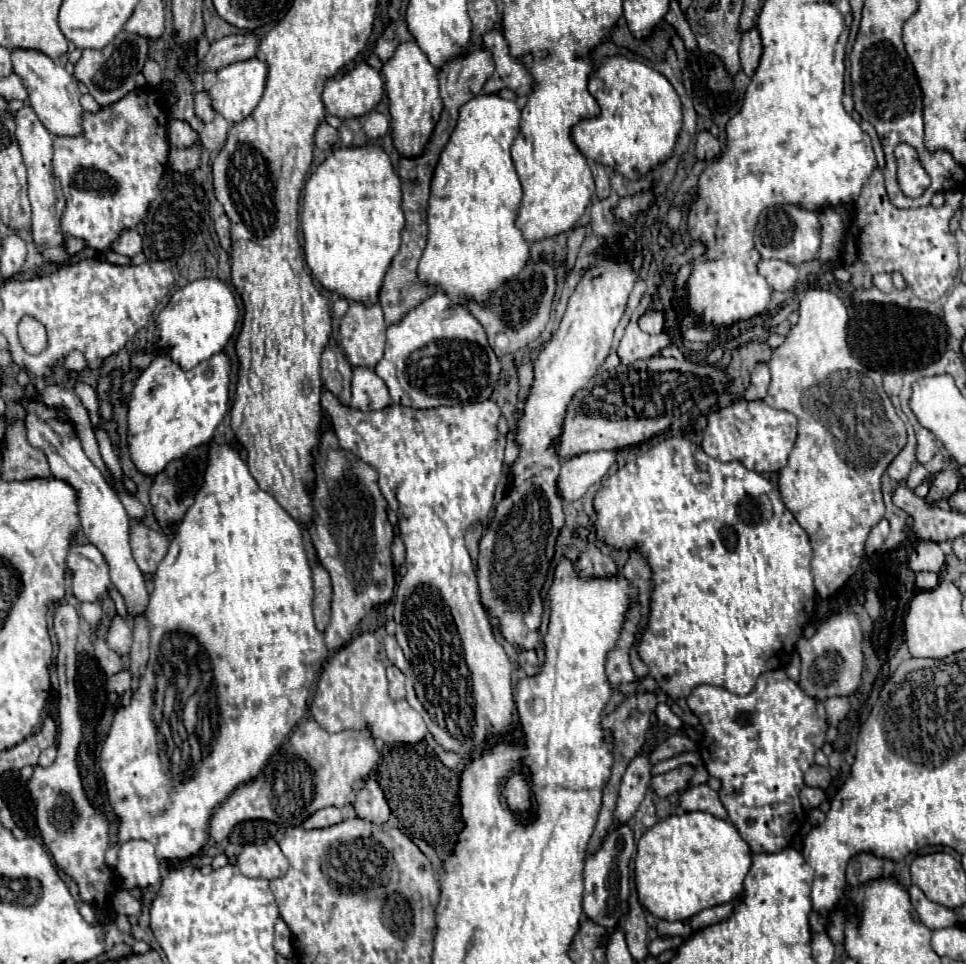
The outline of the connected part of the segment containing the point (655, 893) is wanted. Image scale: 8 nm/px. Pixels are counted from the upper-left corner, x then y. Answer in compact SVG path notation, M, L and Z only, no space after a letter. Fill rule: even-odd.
M683 812L671 814L669 818L657 822L649 828L639 844L635 856L635 884L639 902L657 918L675 922L687 920L703 908L727 904L743 892L743 880L751 866L751 850L747 842L735 832L735 826L727 820L715 818L707 812Z

